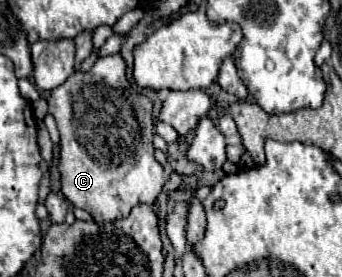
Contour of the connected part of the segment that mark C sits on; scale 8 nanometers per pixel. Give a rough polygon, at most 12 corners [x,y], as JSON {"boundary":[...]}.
{"boundary":[[121,54],[47,96],[61,192],[97,224],[153,204],[153,102]]}

